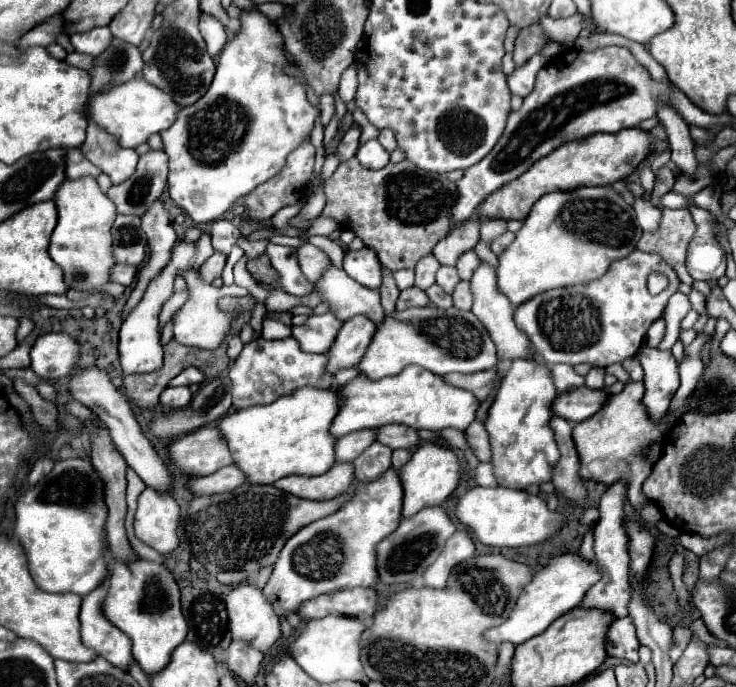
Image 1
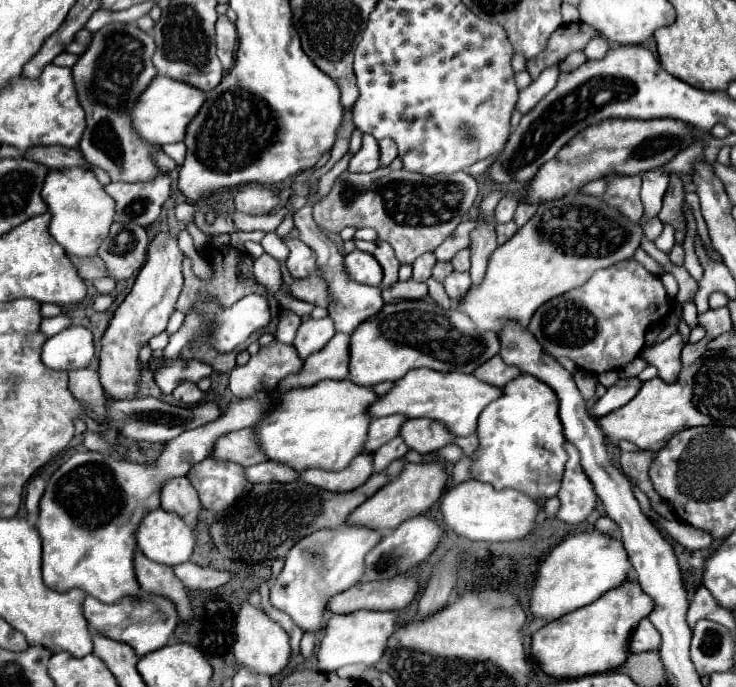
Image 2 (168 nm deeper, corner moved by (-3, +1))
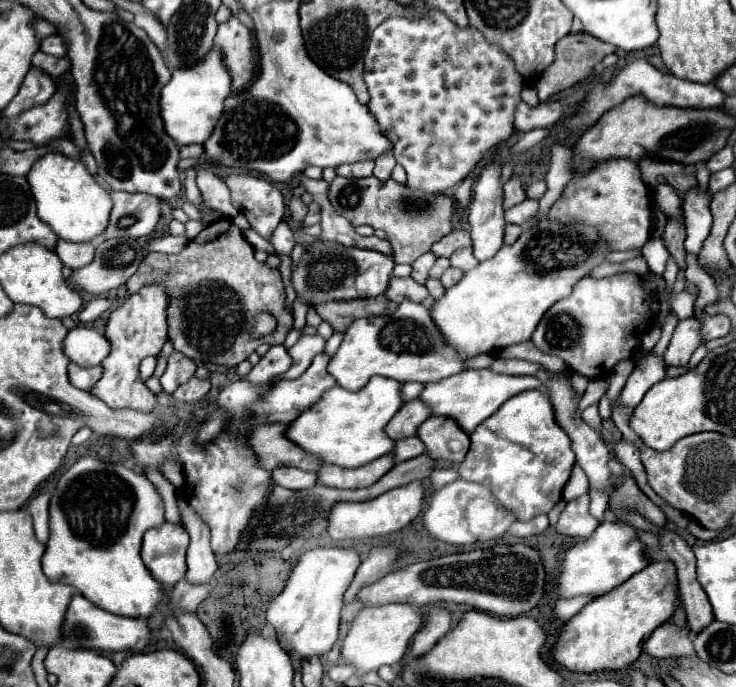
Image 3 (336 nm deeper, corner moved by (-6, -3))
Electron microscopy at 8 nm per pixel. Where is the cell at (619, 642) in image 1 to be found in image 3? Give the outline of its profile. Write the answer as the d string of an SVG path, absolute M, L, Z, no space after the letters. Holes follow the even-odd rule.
M672 622L658 626L652 636L646 640L644 650L654 658L674 658L674 656L692 656L694 644L690 640L690 630L680 628Z

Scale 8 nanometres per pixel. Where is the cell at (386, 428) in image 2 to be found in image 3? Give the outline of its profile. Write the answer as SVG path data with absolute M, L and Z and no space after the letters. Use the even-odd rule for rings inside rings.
M414 398L414 400L406 402L398 410L398 414L388 422L386 434L392 440L402 440L402 438L414 436L416 430L420 428L420 424L424 424L430 416L432 416L430 406L426 402L422 402L420 398Z

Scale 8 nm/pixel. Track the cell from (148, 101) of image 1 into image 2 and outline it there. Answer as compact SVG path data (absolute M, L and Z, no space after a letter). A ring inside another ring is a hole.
M157 76L149 84L149 88L145 88L145 92L141 92L135 108L131 110L133 130L149 144L163 146L169 142L179 142L179 140L183 140L187 124L195 118L195 114L199 112L203 102L205 102L205 94L201 90L197 90L189 84L165 78L165 76Z

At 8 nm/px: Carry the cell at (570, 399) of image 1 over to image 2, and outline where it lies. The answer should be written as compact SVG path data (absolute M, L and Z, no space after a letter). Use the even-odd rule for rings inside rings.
M625 378L625 380L619 380L617 384L613 384L611 388L607 388L605 396L599 398L593 406L591 406L591 416L595 418L601 418L617 408L621 408L623 404L627 404L641 388L641 382L637 378Z

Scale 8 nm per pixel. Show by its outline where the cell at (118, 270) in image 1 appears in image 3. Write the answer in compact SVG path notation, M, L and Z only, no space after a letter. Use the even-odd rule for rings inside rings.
M58 240L56 244L56 254L60 256L60 260L64 262L64 266L76 270L82 268L84 264L90 264L94 258L94 244L72 244L68 240Z

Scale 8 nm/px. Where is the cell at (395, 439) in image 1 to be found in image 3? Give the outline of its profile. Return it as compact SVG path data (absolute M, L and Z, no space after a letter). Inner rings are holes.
M430 416L426 424L418 428L416 436L426 444L426 450L434 460L462 462L470 450L468 432L448 416Z

